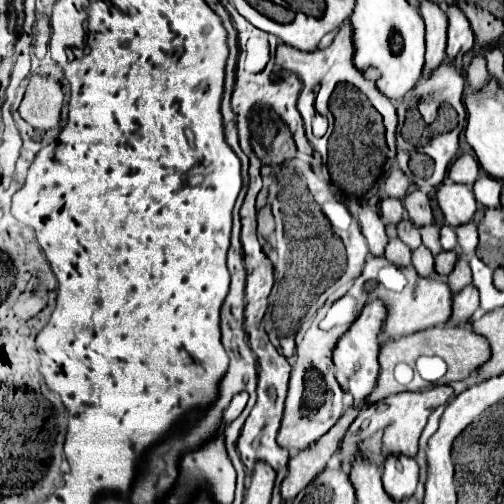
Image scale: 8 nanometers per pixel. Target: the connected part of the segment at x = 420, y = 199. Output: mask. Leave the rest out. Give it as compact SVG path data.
M411 188L409 190L409 196L405 196L403 200L405 204L405 210L411 218L411 222L421 228L421 226L427 226L433 222L433 216L431 216L431 208L429 208L429 196L417 188Z

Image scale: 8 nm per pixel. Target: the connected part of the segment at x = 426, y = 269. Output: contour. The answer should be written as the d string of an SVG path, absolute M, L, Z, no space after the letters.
M425 246L417 248L417 252L413 252L413 266L415 266L417 274L423 278L435 276L435 258L431 256L431 252Z

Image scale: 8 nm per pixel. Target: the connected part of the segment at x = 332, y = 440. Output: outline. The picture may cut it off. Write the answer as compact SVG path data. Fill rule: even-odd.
M351 408L325 436L321 436L321 440L297 452L289 460L289 472L281 482L281 496L285 502L291 502L317 474L325 470L327 460L337 452L339 442L355 416L357 416L357 408Z

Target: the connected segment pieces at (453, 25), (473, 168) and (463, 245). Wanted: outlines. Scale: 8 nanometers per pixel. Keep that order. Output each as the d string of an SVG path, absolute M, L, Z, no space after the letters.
M457 6L449 8L449 38L447 38L447 58L455 60L465 56L473 48L473 32Z
M463 154L463 156L459 156L459 158L453 162L453 166L449 168L449 174L447 174L447 176L449 176L453 182L457 182L457 184L473 186L473 184L477 182L479 174L481 174L479 162L477 162L473 156Z
M473 222L457 226L457 240L459 240L459 250L463 256L471 256L475 254L477 246L479 246L479 236L477 236L477 226Z

